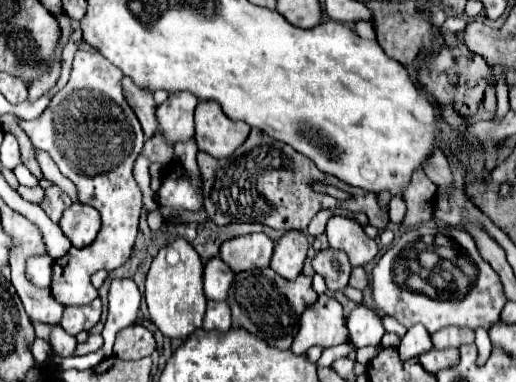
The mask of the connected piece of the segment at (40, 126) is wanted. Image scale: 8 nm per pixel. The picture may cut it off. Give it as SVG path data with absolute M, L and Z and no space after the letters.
M78 49L74 56L74 67L72 67L70 81L66 83L64 89L60 89L52 97L48 109L40 115L40 119L18 121L18 125L30 137L32 145L48 151L50 157L54 159L54 163L58 165L60 173L76 185L78 201L98 209L98 213L102 215L102 229L100 229L100 233L92 245L88 245L84 249L72 247L64 257L54 261L52 297L62 305L86 305L94 297L98 297L98 291L92 291L90 277L100 269L114 271L116 267L122 267L128 261L132 247L134 247L134 241L136 241L138 217L140 217L140 209L142 209L142 191L140 191L140 187L132 175L132 167L134 167L136 157L142 151L144 133L142 133L140 121L136 119L134 111L124 101L122 87L120 87L122 77L124 77L122 71L118 67L114 67L110 61L106 61L100 53L96 53L96 51L90 53L90 51Z

